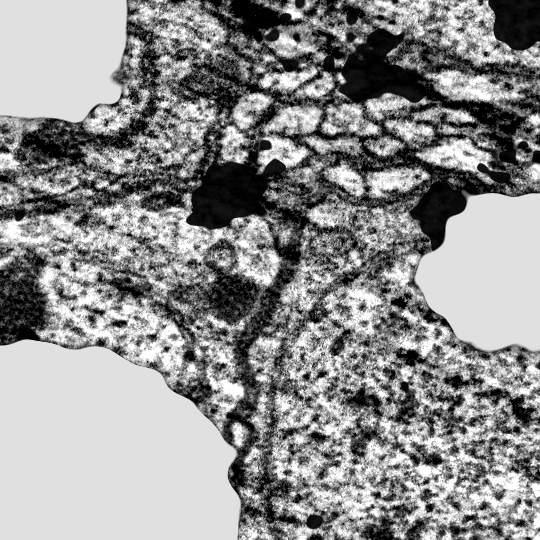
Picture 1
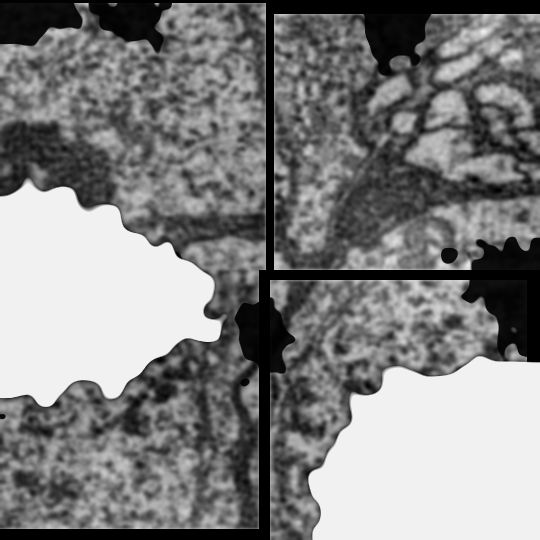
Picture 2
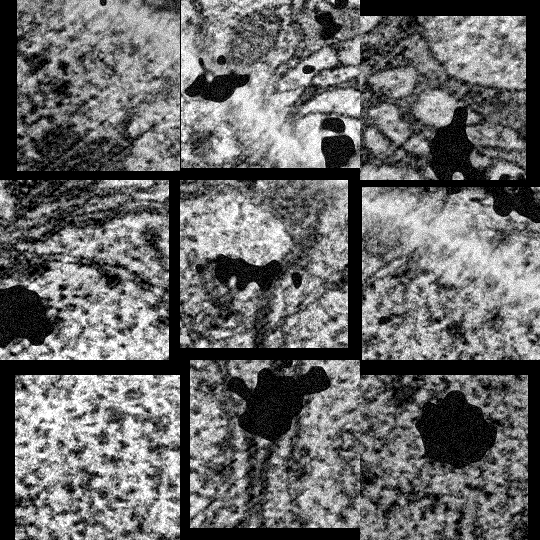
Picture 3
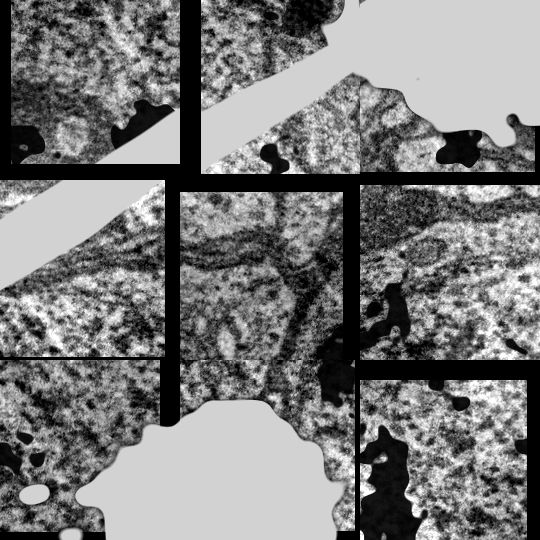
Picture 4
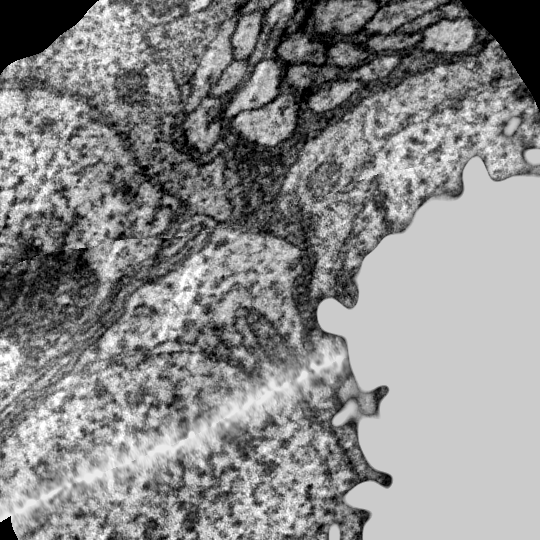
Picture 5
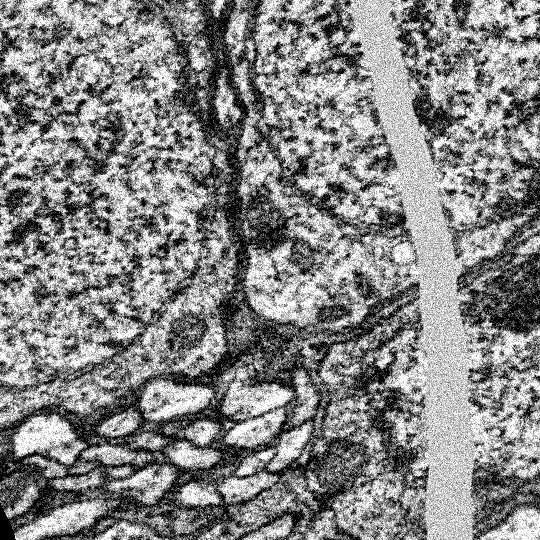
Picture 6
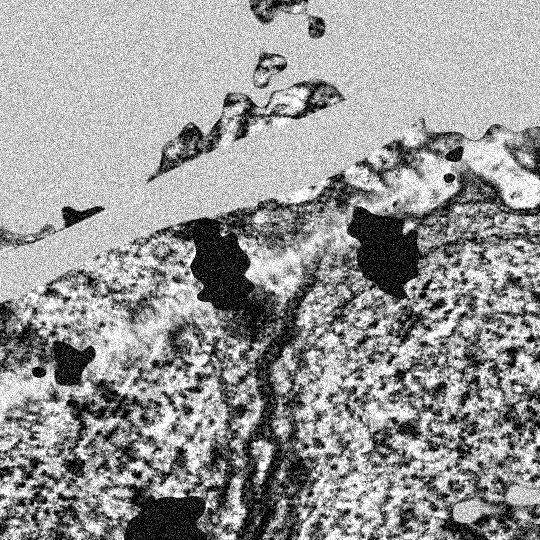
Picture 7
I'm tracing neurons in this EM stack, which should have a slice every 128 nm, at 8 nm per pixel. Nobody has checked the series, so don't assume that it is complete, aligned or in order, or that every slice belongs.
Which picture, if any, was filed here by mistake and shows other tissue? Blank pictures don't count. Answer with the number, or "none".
none

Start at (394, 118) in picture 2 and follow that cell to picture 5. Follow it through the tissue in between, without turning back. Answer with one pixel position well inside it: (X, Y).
(232, 78)

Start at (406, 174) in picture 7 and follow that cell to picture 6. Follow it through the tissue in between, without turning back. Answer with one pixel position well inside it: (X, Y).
(151, 441)

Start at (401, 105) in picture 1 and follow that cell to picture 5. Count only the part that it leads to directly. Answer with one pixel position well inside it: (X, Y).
(342, 16)

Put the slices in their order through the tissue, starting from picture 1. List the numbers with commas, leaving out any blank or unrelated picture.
1, 7, 6, 3, 5, 4, 2

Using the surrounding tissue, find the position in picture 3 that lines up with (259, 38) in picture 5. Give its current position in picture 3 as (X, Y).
(383, 85)

